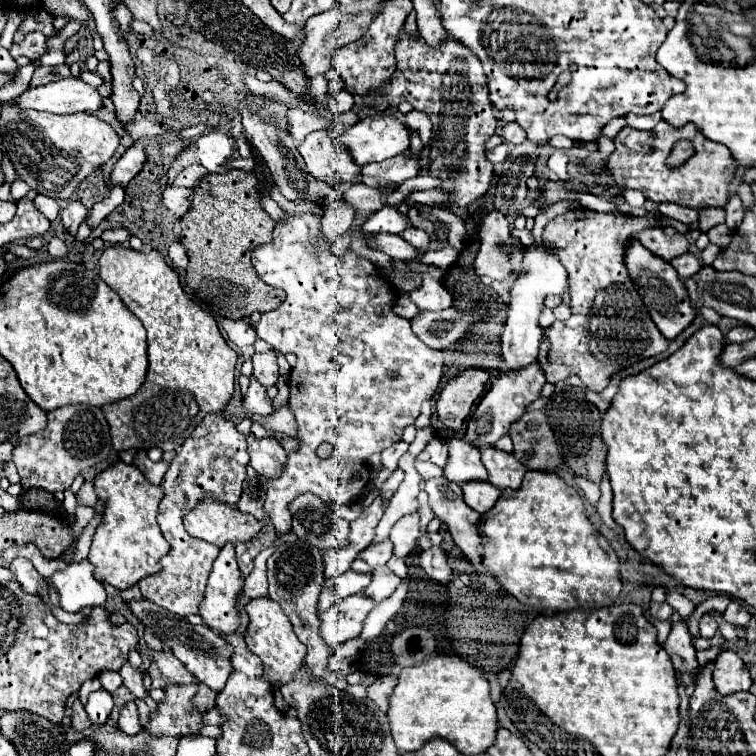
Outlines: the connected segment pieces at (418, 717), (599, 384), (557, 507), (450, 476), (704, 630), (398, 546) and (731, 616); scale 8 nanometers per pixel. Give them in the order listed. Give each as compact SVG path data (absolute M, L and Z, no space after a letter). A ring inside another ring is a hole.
M434 655L422 665L402 669L400 681L390 697L388 721L394 743L402 753L416 751L426 741L442 737L460 753L478 755L496 741L498 731L488 679L468 661L450 655Z
M584 207L570 213L576 215L554 217L544 227L542 241L546 247L556 251L560 263L568 271L570 297L574 297L570 303L572 317L568 321L555 321L550 329L544 331L538 363L550 383L560 383L570 375L578 375L588 389L600 393L614 373L668 349L668 341L650 319L624 263L628 241L648 227L662 227L662 215L652 209L642 217L630 217L618 211L596 213ZM592 315L594 355L590 349Z
M526 471L520 489L504 489L496 505L482 515L482 545L484 565L496 573L506 593L524 605L552 611L600 609L614 605L620 597L622 579L616 553L600 543L598 533L584 513L582 497L556 473Z
M462 439L448 441L448 465L442 471L444 479L458 485L488 479L488 473L480 461L480 451L472 445L466 445L466 441Z
M706 613L704 617L700 620L700 635L702 637L706 637L706 639L710 639L716 631L718 631L718 623L716 623L716 619L710 615L710 613Z
M406 515L400 521L396 521L396 525L390 531L390 541L394 545L394 557L405 558L414 551L416 541L420 537L418 521L420 521L418 515Z
M732 599L730 601L730 605L728 605L728 609L724 611L724 619L728 621L728 623L732 623L732 625L738 625L738 627L744 627L744 625L748 625L748 619L750 619L750 613L736 601L736 599Z

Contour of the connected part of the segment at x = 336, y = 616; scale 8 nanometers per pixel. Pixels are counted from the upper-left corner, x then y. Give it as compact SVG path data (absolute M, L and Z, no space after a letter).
M364 593L350 595L348 599L340 601L338 605L330 607L328 611L320 613L320 637L326 645L336 651L346 641L360 635L366 615L374 609L374 601Z

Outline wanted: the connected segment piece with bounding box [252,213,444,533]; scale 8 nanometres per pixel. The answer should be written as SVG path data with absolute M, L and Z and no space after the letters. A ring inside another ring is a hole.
M298 215L298 217L286 217L286 223L284 225L276 225L274 229L274 239L262 247L256 247L254 253L252 253L252 265L256 269L256 273L260 275L260 279L272 287L280 287L286 291L286 301L270 311L270 313L264 313L260 317L260 323L256 327L256 333L260 339L264 339L266 343L270 343L276 351L280 353L294 353L298 357L296 361L296 367L290 371L290 377L288 377L288 385L290 385L290 401L288 405L292 407L294 415L296 415L296 423L298 423L298 441L300 441L300 449L298 453L290 453L288 455L288 461L286 461L286 469L282 473L280 479L274 479L274 481L268 481L268 497L266 497L266 503L264 503L264 511L266 515L272 519L274 527L278 533L288 533L290 531L290 511L286 509L286 505L298 495L298 493L314 493L318 497L322 497L322 501L326 501L328 507L332 505L352 505L358 501L360 493L366 489L366 485L370 483L370 469L366 465L366 459L374 453L382 453L386 447L390 447L392 443L400 441L402 439L402 433L408 425L414 425L416 417L420 415L420 405L422 401L430 399L438 387L440 387L440 379L442 379L442 367L444 367L444 355L442 351L436 351L436 349L430 349L428 345L424 345L416 335L414 331L410 329L410 321L408 319L402 319L398 317L392 307L398 299L398 293L396 293L396 287L392 287L388 281L384 281L380 275L378 275L378 267L374 263L370 263L368 259L360 259L356 257L352 251L346 251L342 257L334 257L330 253L330 243L324 241L322 233L320 233L320 217L316 215ZM320 443L332 443L332 455L328 459L318 459L316 455L316 447Z

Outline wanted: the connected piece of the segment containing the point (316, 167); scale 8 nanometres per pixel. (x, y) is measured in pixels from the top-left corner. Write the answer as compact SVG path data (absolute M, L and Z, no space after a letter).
M326 131L310 133L298 147L300 155L306 161L306 171L316 179L332 187L354 185L360 181L360 169L342 153L334 149L334 137Z

